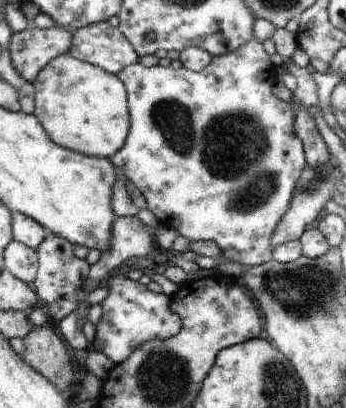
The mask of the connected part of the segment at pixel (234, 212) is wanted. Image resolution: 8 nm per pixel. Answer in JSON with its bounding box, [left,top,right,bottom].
[110,39,318,266]

